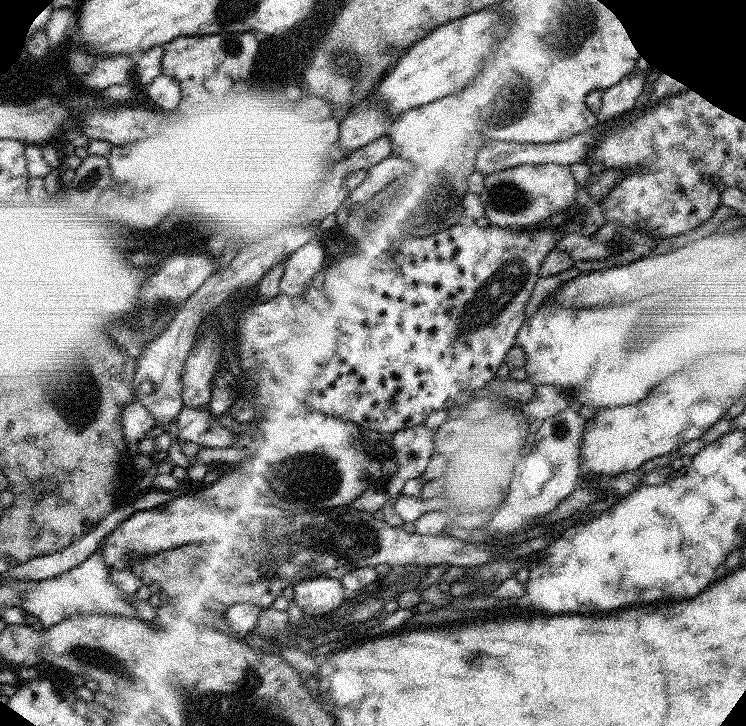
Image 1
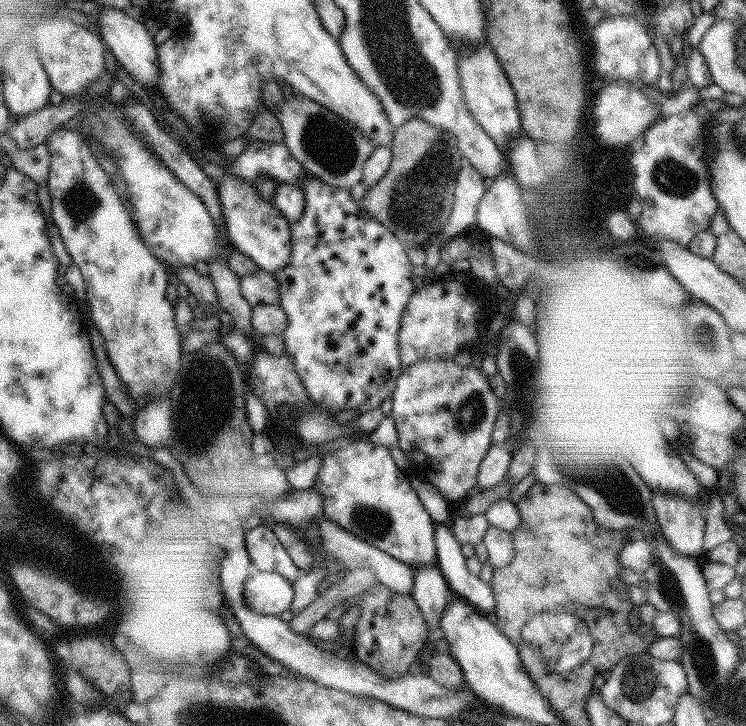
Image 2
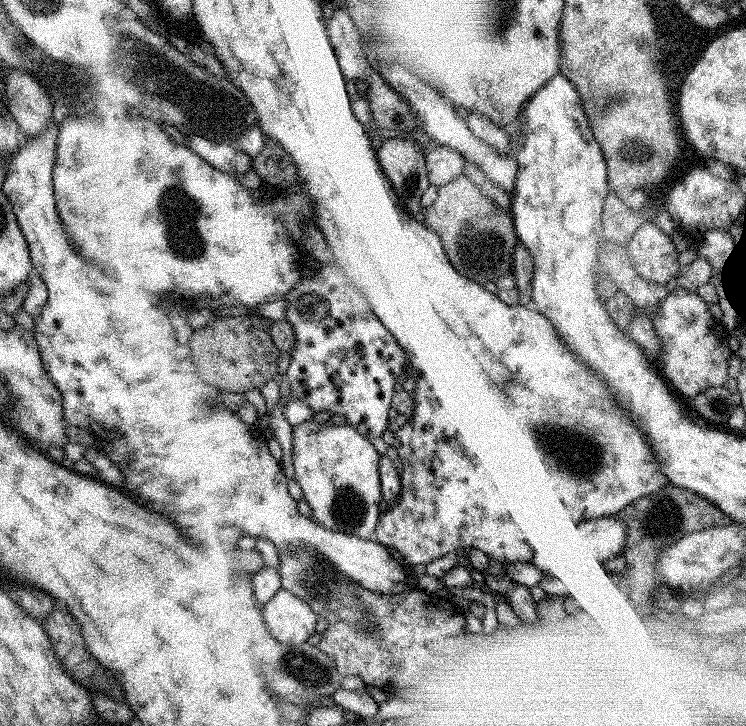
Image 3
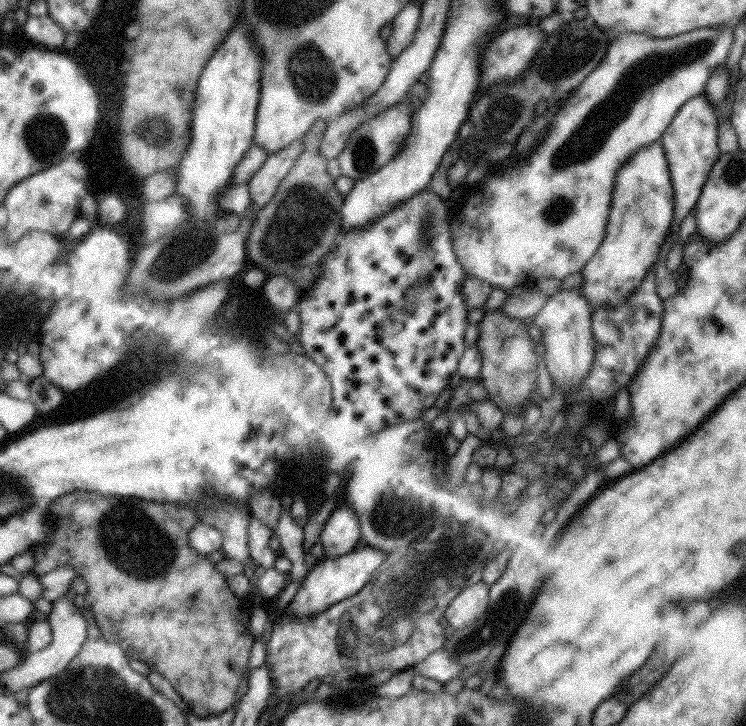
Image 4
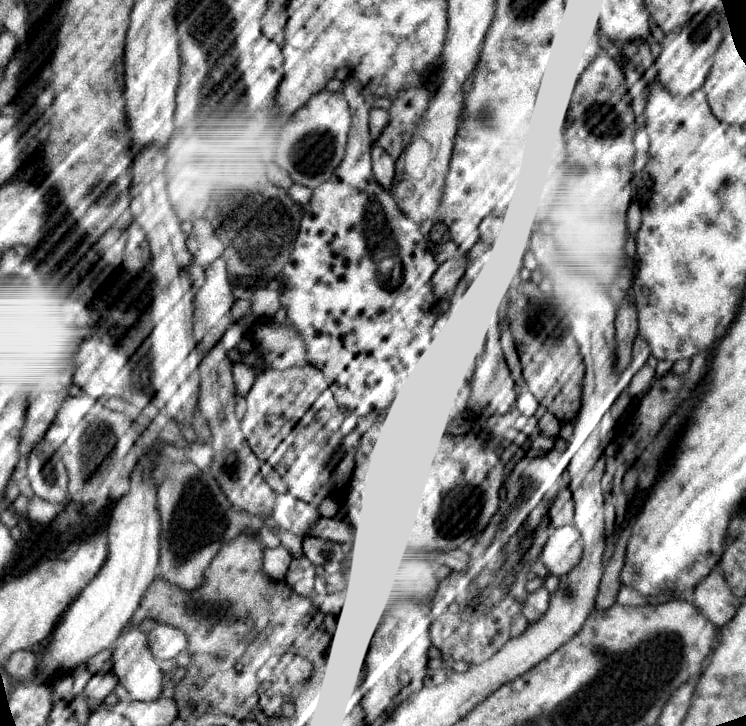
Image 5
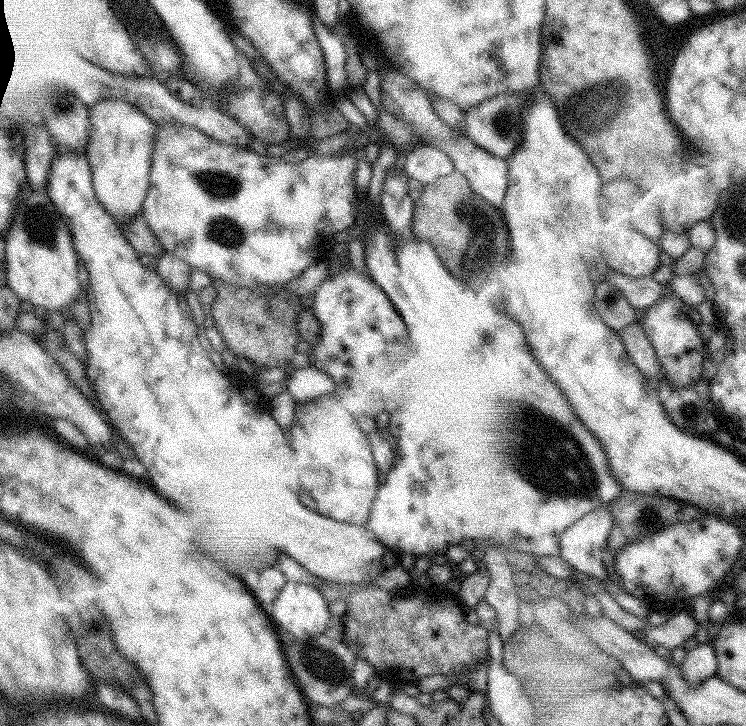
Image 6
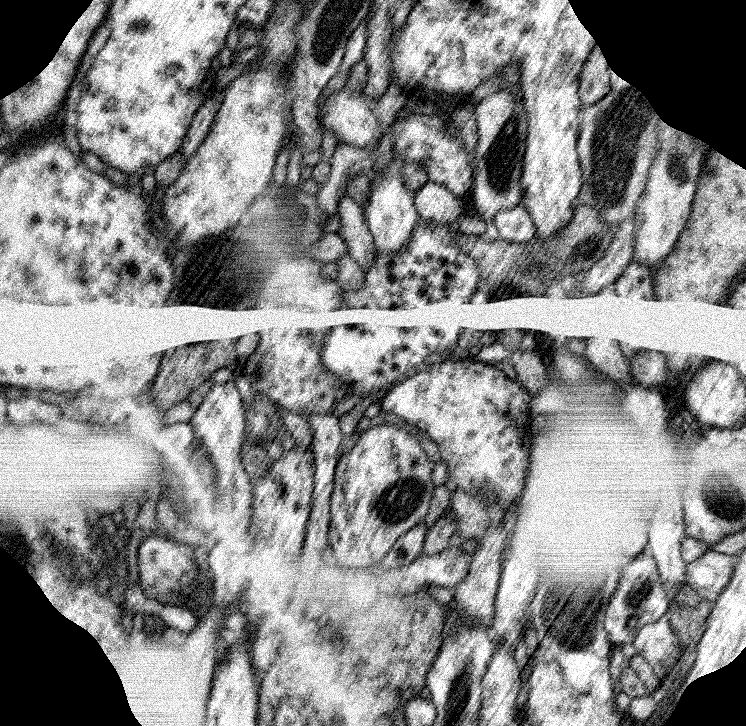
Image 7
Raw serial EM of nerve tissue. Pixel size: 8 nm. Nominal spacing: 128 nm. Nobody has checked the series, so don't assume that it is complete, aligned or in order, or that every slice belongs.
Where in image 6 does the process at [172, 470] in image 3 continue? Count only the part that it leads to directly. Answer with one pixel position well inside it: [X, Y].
[204, 434]

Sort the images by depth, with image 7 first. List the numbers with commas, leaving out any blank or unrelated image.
7, 2, 5, 1, 4, 3, 6

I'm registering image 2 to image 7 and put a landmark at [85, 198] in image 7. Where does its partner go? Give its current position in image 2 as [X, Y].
[63, 472]

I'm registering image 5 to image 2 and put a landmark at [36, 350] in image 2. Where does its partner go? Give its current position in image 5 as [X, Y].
[696, 237]

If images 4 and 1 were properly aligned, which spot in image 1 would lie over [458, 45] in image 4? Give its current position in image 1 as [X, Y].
[637, 154]

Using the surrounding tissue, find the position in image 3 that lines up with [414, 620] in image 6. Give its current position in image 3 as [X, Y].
[411, 631]

